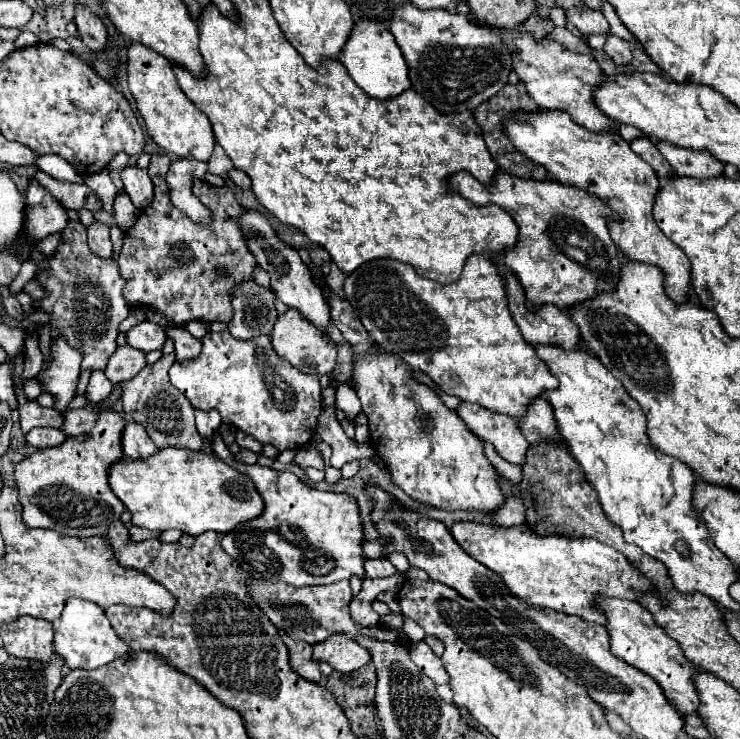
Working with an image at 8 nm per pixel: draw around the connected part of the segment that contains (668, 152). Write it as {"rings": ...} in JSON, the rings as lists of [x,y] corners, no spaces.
{"rings":[[[658,142],[656,146],[662,152],[662,156],[670,162],[670,166],[674,168],[678,176],[710,178],[710,176],[722,174],[724,164],[712,158],[708,150],[686,150],[680,146],[670,146],[668,142]]]}

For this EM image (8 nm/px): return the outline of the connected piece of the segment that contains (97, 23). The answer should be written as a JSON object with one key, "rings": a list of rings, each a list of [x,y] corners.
{"rings":[[[78,6],[76,8],[76,16],[74,16],[74,22],[78,26],[78,32],[80,32],[80,38],[82,42],[94,52],[94,54],[100,54],[106,44],[108,44],[108,34],[106,34],[106,28],[102,24],[102,20],[92,14],[88,8],[82,8]]]}

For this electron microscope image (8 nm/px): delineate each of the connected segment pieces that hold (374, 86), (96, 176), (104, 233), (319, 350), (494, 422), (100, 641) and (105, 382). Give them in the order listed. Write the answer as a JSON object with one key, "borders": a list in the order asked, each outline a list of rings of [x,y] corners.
{"borders":[[[[358,18],[338,60],[348,68],[354,82],[374,98],[392,98],[410,88],[408,66],[400,54],[400,48],[396,46],[396,40],[392,38],[390,30],[384,26],[384,22],[372,18]]],[[[105,168],[100,172],[85,176],[84,183],[98,195],[103,208],[113,214],[112,206],[118,189],[109,176],[109,170]]],[[[94,222],[94,224],[88,226],[88,246],[100,258],[110,258],[112,256],[112,242],[110,242],[110,232],[108,230],[110,228],[104,222]]],[[[292,308],[278,316],[278,320],[272,328],[270,340],[272,340],[274,352],[304,374],[324,376],[324,374],[332,372],[336,366],[336,350],[334,350],[334,344],[330,342],[330,338],[320,334],[310,322],[304,322],[300,318],[300,314],[296,314],[296,310],[292,310]]],[[[462,402],[456,412],[478,438],[494,444],[496,452],[504,460],[512,464],[520,464],[524,460],[524,454],[530,444],[520,434],[516,418],[486,410],[484,406],[472,402]]],[[[68,598],[58,628],[54,628],[54,652],[64,658],[68,668],[96,668],[116,658],[128,656],[130,646],[116,636],[104,610],[98,604],[80,598]]],[[[94,372],[92,376],[90,376],[90,384],[88,384],[88,388],[86,388],[86,394],[88,394],[88,398],[90,398],[90,402],[100,402],[100,400],[104,400],[108,394],[110,394],[110,390],[112,390],[112,382],[106,378],[106,374],[104,372]]]]}

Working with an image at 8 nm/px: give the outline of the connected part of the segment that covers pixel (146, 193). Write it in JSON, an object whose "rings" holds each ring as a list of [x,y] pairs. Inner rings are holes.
{"rings":[[[128,166],[122,170],[120,176],[124,182],[124,190],[136,208],[144,208],[148,206],[148,202],[152,202],[152,180],[146,170],[138,166]]]}

